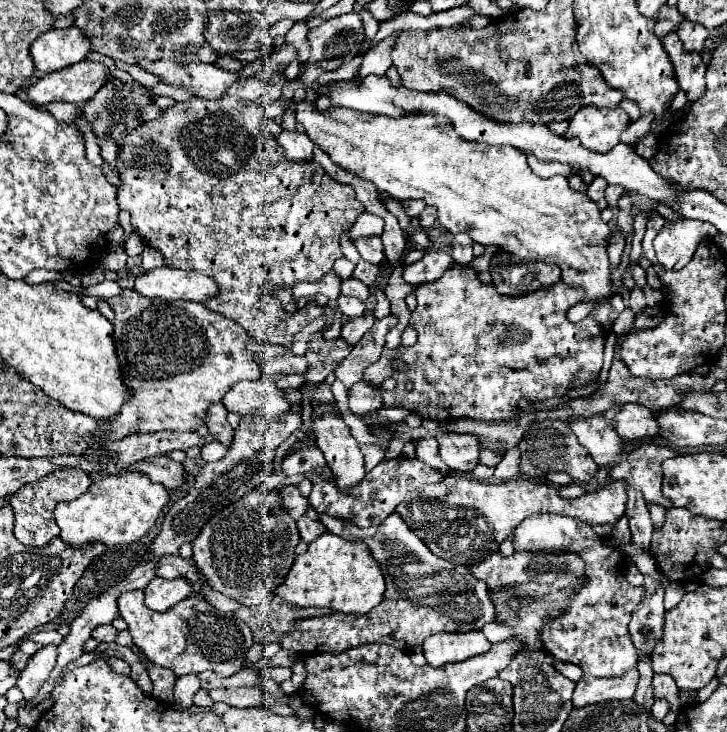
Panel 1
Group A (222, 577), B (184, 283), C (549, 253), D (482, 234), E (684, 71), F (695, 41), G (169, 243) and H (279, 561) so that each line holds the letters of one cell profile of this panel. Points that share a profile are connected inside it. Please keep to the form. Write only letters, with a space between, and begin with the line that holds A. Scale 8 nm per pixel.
A H
B
C D
E
F
G

